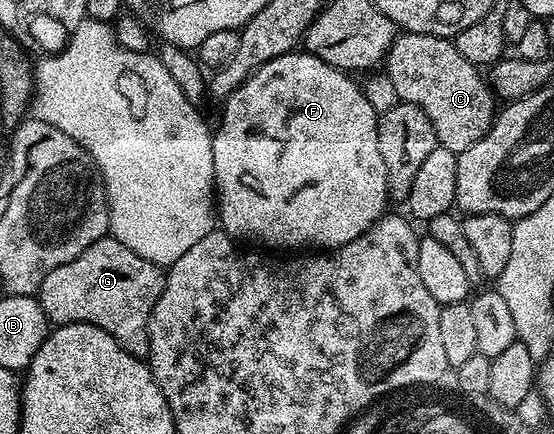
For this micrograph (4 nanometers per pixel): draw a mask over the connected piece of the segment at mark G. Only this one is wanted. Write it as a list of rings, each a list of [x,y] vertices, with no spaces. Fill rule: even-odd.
[[[104,237],[93,241],[85,253],[73,257],[65,265],[53,269],[41,281],[37,298],[52,324],[88,323],[105,329],[134,359],[147,359],[149,353],[149,317],[157,297],[163,292],[165,271],[160,264],[145,261],[133,249],[125,249],[121,241]]]

